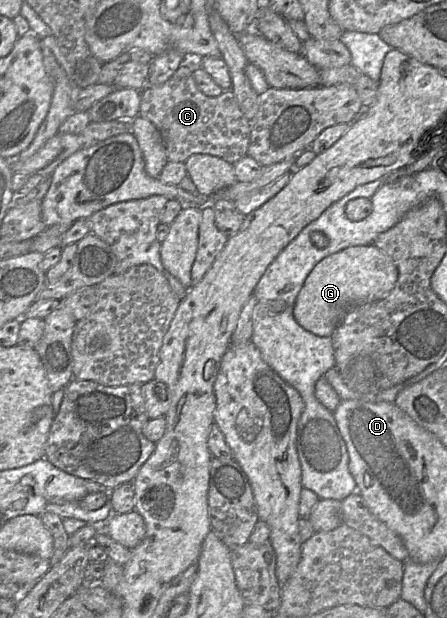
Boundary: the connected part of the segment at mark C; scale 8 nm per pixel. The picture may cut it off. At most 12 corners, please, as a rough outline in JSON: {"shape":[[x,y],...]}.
{"shape":[[188,56],[147,84],[139,115],[168,161],[248,155],[250,121],[231,89],[206,96]]}

